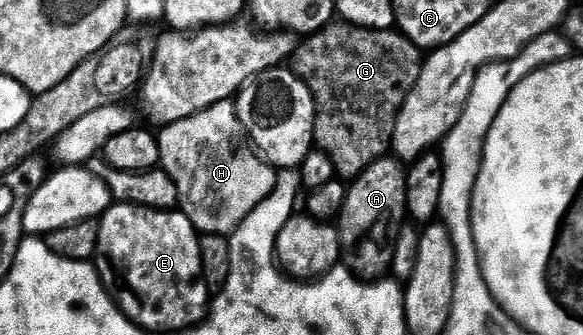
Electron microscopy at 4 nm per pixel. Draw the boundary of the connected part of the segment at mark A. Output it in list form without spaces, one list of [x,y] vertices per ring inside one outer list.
[[[386,156],[372,162],[362,174],[348,183],[345,203],[336,219],[341,238],[341,262],[362,280],[377,280],[390,273],[397,233],[407,218],[405,209],[406,167],[396,157]]]

